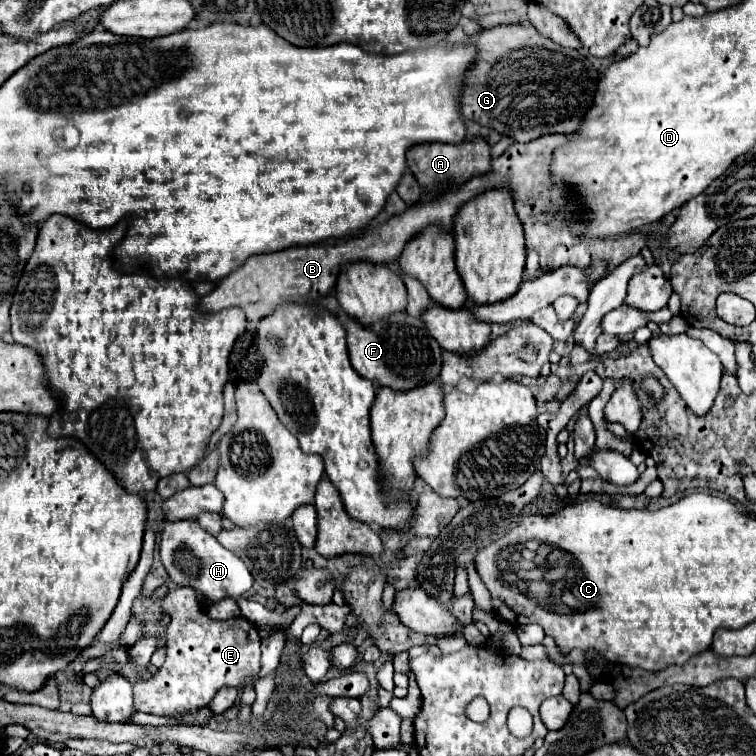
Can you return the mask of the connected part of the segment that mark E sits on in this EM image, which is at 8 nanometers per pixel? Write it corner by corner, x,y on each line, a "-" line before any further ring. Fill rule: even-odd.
176,588
162,600
164,612
172,618
166,630
166,662
154,672
154,708
146,714
186,716
210,704
222,686
244,688
248,680
258,680
260,674
260,636
258,628
246,618
212,620
198,608
192,588

